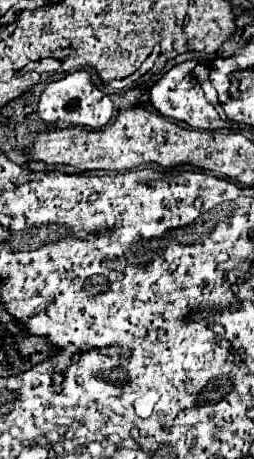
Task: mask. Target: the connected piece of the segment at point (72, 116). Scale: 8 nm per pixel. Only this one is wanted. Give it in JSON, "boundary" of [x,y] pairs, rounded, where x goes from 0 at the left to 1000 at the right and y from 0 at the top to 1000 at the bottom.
{"boundary":[[[299,155],[291,168],[260,168],[260,172],[189,181],[150,224],[157,259],[197,264],[197,268],[268,264],[268,268],[299,268],[323,277],[354,277],[354,281],[394,281],[394,277],[425,272],[425,264],[441,259],[441,246],[449,246],[449,224],[433,220],[425,207],[409,207],[354,176],[354,163],[339,155]]]}

